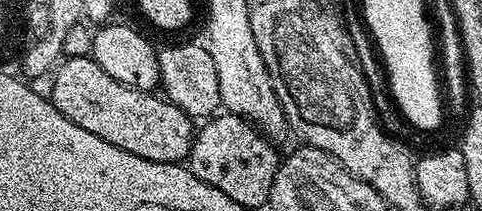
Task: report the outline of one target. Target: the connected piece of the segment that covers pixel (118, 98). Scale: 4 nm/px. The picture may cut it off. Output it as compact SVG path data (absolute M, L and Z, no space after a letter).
M90 56L65 57L55 67L54 92L50 100L54 108L58 108L58 112L62 112L66 120L78 124L78 128L86 128L86 132L98 136L98 140L106 140L106 144L114 144L114 148L122 148L122 152L142 156L142 160L183 163L192 150L194 122L186 112L182 112L182 108L178 108L159 93L118 84L118 80L114 80L114 76L110 76L107 72L102 72L102 68L98 68L98 64Z

